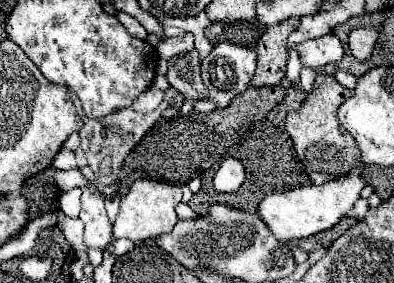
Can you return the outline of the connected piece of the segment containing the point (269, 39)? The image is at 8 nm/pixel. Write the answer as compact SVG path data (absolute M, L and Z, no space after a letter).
M285 19L277 25L267 27L267 31L257 41L257 71L251 79L253 87L279 85L285 77L287 61L283 61L283 51L287 49L287 37L297 29L299 19Z

